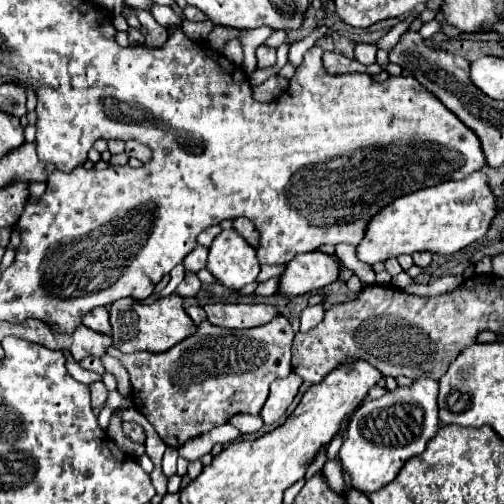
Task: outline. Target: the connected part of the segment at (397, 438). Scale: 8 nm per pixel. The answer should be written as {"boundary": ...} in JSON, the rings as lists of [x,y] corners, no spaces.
{"boundary":[[[386,378],[386,390],[388,394],[384,394],[378,400],[364,400],[348,418],[346,422],[346,432],[344,432],[344,444],[340,448],[340,460],[344,466],[344,472],[348,474],[352,486],[364,494],[376,492],[382,486],[390,484],[396,474],[400,472],[400,468],[404,466],[406,460],[418,456],[424,452],[426,444],[436,436],[440,422],[438,422],[438,382],[432,378],[418,378],[412,382],[412,386],[408,388],[396,388],[396,380],[394,378]]]}

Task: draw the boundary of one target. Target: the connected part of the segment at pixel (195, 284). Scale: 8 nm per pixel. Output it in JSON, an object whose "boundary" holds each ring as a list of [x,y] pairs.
{"boundary":[[[186,274],[186,278],[182,280],[182,284],[178,284],[178,288],[174,290],[178,296],[194,296],[198,290],[200,290],[200,280],[196,274]]]}

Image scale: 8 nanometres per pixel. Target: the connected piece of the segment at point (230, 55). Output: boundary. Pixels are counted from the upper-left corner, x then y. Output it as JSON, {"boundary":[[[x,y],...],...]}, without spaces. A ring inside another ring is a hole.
{"boundary":[[[232,39],[228,41],[224,47],[223,55],[233,64],[241,65],[244,60],[244,55],[239,40]]]}

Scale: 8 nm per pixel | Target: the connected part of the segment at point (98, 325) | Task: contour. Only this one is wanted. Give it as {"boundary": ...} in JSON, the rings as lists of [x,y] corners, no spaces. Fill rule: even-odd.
{"boundary":[[[100,306],[100,308],[94,308],[92,312],[88,312],[82,320],[82,324],[94,332],[100,332],[100,334],[110,334],[110,322],[108,322],[108,308]]]}

